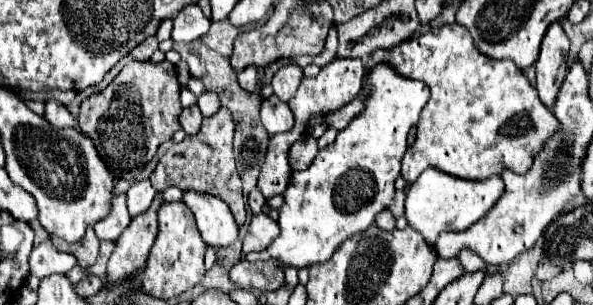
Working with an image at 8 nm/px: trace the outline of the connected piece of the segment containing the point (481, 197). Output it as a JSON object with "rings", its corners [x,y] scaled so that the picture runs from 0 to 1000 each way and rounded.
{"rings":[[[723,548],[696,607],[690,607],[683,646],[683,711],[690,744],[700,744],[700,757],[713,770],[717,797],[734,810],[734,784],[747,757],[774,764],[815,718],[815,705],[821,705],[821,692],[835,679],[841,639],[848,639],[848,593],[841,580],[828,580],[818,593],[788,593],[764,574],[747,574],[747,561],[734,561],[734,548]]]}

